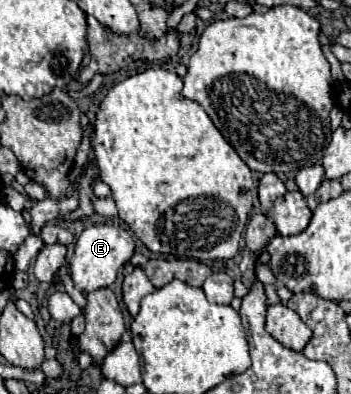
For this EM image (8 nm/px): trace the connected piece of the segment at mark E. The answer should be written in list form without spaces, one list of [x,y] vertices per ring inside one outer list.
[[[93,225],[85,229],[75,245],[73,257],[71,257],[71,277],[75,281],[75,287],[81,293],[91,293],[101,287],[109,287],[117,279],[117,271],[133,257],[135,243],[133,237],[117,225]]]

